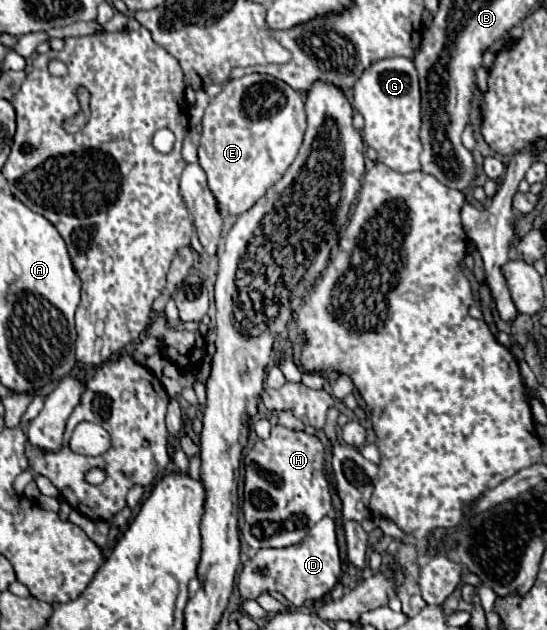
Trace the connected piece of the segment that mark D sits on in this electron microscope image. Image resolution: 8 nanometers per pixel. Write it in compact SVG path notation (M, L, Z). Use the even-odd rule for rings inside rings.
M330 516L322 518L308 536L294 546L288 548L262 548L256 556L244 566L238 588L242 598L258 598L262 592L276 592L282 594L290 606L302 608L306 600L320 600L328 594L342 574L342 562L336 546L336 530L334 520Z

